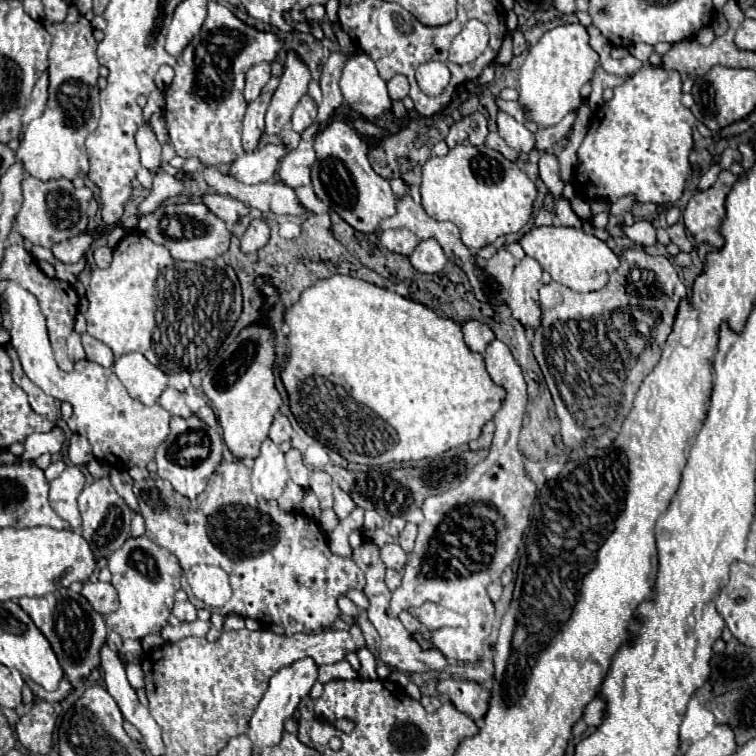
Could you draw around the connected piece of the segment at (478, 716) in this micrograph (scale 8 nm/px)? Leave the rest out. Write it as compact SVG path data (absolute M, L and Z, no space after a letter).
M444 679L438 683L440 695L448 697L456 709L472 717L474 721L482 723L486 711L488 711L488 701L490 701L490 691L484 689L478 683L472 681L456 681L456 679Z

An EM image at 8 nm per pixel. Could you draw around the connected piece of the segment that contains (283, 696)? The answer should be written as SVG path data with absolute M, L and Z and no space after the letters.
M304 657L294 661L288 667L278 669L272 677L270 677L270 687L264 693L264 697L260 699L252 719L250 719L250 739L254 745L254 751L262 751L262 747L272 747L280 743L282 731L284 731L284 721L292 717L294 709L298 707L298 703L310 693L312 685L318 681L318 665L312 657Z

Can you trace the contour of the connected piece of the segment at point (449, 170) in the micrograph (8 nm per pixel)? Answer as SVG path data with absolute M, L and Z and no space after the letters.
M456 145L444 157L430 157L422 167L422 207L436 221L452 221L470 249L482 249L500 235L522 231L532 215L536 187L502 153L480 145Z

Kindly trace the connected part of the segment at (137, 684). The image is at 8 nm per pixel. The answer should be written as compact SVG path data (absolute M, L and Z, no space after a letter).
M130 664L126 667L126 675L127 679L129 680L130 684L135 690L143 688L144 683L144 674L140 665L138 664Z

